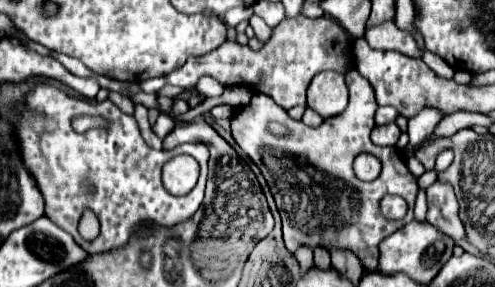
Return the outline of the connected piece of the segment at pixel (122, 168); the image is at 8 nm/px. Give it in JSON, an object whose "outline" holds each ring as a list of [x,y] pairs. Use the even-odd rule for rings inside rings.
{"outline":[[[38,85],[30,91],[26,111],[16,127],[20,127],[20,143],[24,143],[24,161],[28,163],[28,169],[36,173],[36,183],[44,195],[46,217],[68,231],[90,255],[122,249],[134,235],[146,237],[154,223],[156,227],[174,227],[190,219],[202,205],[208,173],[208,151],[204,145],[192,143],[192,157],[202,163],[200,181],[186,195],[186,199],[178,199],[164,191],[160,181],[164,161],[174,157],[176,151],[150,149],[140,137],[136,119],[122,113],[112,101],[90,103],[68,97],[50,85]],[[80,115],[102,117],[108,125],[76,133],[72,129],[72,119]],[[86,181],[94,183],[94,193],[88,193],[84,185]],[[86,207],[90,207],[100,221],[100,235],[94,241],[84,241],[78,233],[78,221]]]}

